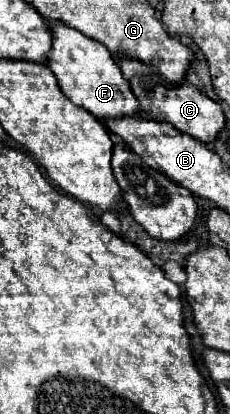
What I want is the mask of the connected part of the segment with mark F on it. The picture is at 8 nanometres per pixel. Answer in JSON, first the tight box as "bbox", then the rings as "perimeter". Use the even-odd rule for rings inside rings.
{"bbox":[46,21,138,121],"perimeter":[[[48,21],[48,27],[54,37],[52,37],[52,49],[48,51],[46,65],[56,75],[62,93],[72,103],[84,107],[100,121],[106,121],[108,117],[126,117],[138,113],[138,99],[130,91],[130,85],[126,85],[126,79],[122,77],[116,59],[102,43],[62,23]]]}

